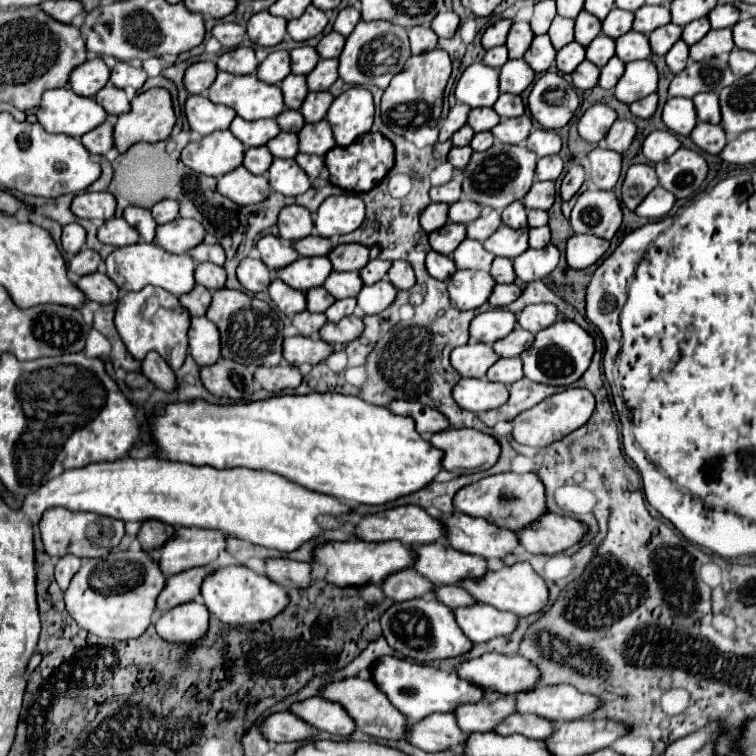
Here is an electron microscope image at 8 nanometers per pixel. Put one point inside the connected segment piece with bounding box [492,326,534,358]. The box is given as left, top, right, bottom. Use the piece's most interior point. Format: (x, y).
(518, 340)

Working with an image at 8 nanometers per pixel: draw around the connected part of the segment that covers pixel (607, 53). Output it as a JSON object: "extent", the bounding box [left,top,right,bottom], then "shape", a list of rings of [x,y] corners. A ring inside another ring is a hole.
{"extent":[586,34,614,68],"shape":[[[604,34],[596,36],[592,44],[586,48],[586,60],[596,64],[598,68],[602,68],[612,56],[614,56],[614,40]]]}

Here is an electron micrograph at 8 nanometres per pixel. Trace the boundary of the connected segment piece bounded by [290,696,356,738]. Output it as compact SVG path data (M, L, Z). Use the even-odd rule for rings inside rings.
M320 696L306 698L302 702L296 702L290 706L290 712L304 722L308 722L316 730L326 730L336 736L350 736L354 732L354 722L348 716L348 712L334 702L328 702Z

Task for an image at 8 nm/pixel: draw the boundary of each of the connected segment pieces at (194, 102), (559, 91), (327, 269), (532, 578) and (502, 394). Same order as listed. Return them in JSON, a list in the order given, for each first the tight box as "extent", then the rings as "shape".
[{"extent":[184,94,236,136],"shape":[[[192,94],[186,100],[184,106],[186,120],[190,124],[190,130],[198,132],[200,136],[212,134],[216,130],[226,130],[230,122],[234,120],[236,112],[224,104],[214,104],[202,94]]]},{"extent":[528,72,578,130],"shape":[[[544,72],[532,86],[528,96],[532,118],[546,130],[562,128],[570,122],[578,108],[574,86],[556,72]]]},{"extent":[276,256,332,292],"shape":[[[316,256],[316,258],[298,258],[296,262],[276,270],[276,278],[288,284],[290,288],[304,292],[308,288],[322,286],[330,272],[332,272],[332,264],[328,262],[328,258]]]},{"extent":[458,562,548,616],"shape":[[[516,562],[512,566],[504,566],[500,570],[488,570],[484,578],[464,578],[458,582],[476,602],[490,604],[498,610],[512,612],[516,616],[528,616],[534,612],[540,612],[548,602],[548,588],[544,580],[534,572],[534,568],[528,562]]]},{"extent":[452,378,508,412],"shape":[[[462,378],[452,390],[452,398],[464,410],[484,412],[500,408],[508,400],[508,388],[486,378]]]}]

